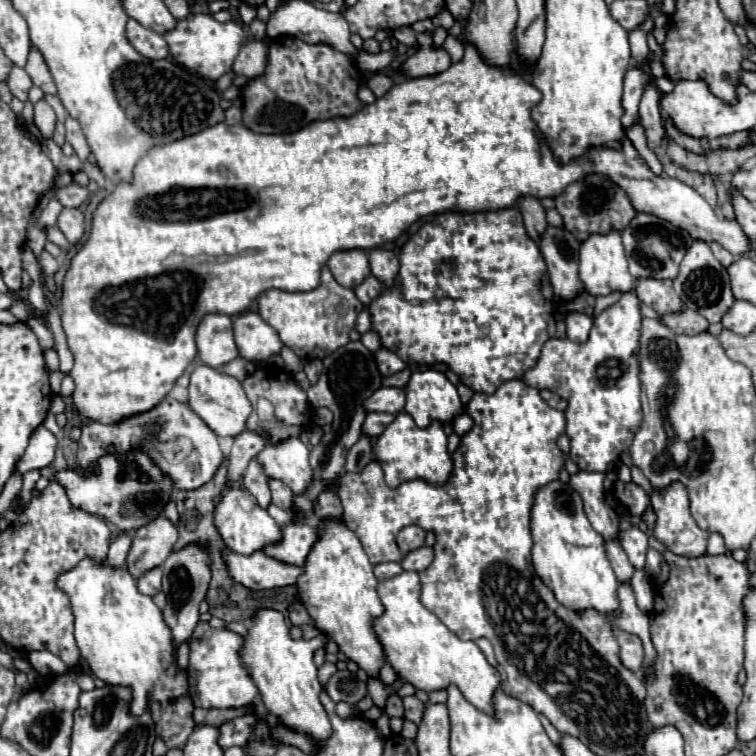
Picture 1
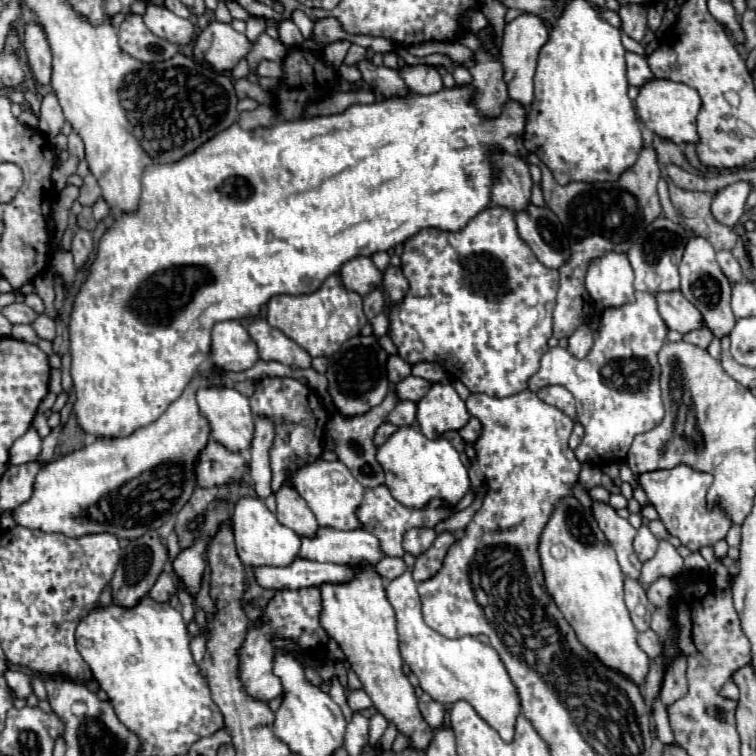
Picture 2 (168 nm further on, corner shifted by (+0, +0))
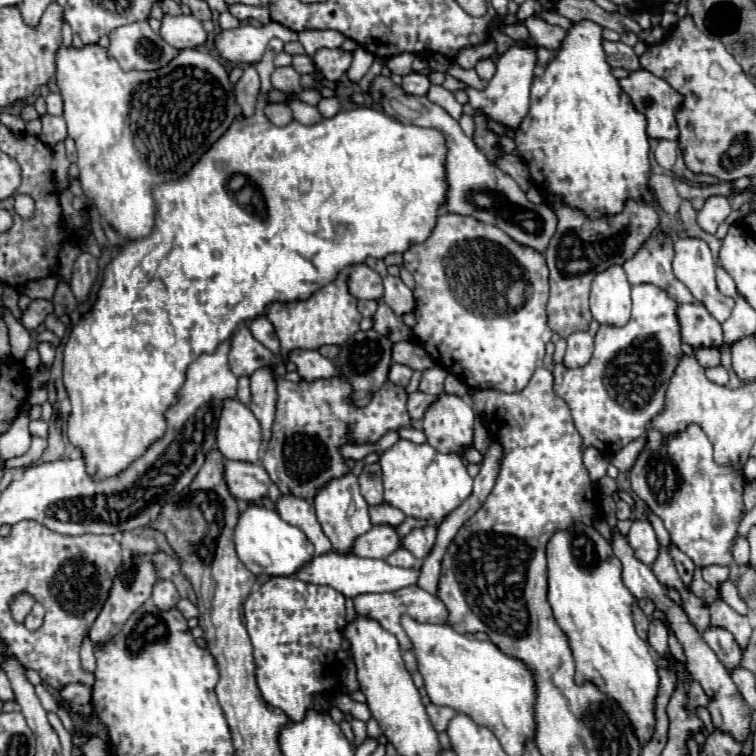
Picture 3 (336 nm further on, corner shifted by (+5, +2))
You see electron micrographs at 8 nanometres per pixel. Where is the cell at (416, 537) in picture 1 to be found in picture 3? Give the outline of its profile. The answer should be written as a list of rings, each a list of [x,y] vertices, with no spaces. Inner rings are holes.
[[[427,525],[421,529],[413,529],[405,539],[403,539],[403,547],[407,551],[411,551],[419,561],[425,559],[425,555],[429,555],[429,551],[433,549],[437,537],[437,527],[435,525]]]

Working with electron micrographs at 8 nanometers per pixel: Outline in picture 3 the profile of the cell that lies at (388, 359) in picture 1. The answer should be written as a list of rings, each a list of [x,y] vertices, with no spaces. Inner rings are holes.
[[[393,363],[393,365],[391,365],[391,371],[389,371],[389,381],[391,381],[391,383],[397,383],[397,385],[401,385],[401,387],[407,387],[411,375],[413,375],[413,369],[411,369],[411,367]]]

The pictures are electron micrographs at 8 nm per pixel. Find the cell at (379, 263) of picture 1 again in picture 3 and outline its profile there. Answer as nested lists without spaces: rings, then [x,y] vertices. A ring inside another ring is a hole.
[[[385,277],[385,295],[383,301],[395,311],[395,315],[405,315],[415,309],[413,291],[399,277]]]

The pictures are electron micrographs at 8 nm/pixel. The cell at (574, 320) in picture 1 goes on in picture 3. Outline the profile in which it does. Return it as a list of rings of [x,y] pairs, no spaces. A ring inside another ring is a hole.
[[[579,331],[567,337],[567,353],[563,359],[565,367],[583,367],[589,363],[593,353],[593,337],[587,331]]]

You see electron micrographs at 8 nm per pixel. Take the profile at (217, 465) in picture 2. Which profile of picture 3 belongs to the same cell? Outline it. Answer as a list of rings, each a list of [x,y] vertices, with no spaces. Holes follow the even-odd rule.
[[[225,461],[225,479],[231,495],[245,503],[267,497],[267,489],[271,485],[271,479],[261,465],[241,461]]]

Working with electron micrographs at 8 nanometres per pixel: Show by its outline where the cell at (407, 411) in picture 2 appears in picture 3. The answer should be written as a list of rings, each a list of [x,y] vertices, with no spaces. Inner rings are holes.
[[[415,391],[415,393],[409,395],[407,409],[409,409],[409,415],[411,415],[415,427],[419,427],[425,411],[429,409],[429,405],[431,405],[433,401],[437,401],[437,397],[435,397],[435,395],[425,395],[423,391]]]

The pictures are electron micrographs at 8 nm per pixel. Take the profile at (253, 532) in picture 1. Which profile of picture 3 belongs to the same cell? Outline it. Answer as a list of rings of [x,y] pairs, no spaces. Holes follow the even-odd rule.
[[[249,505],[235,527],[235,545],[237,545],[237,557],[241,563],[255,575],[269,575],[269,577],[291,577],[301,567],[309,565],[315,557],[311,541],[305,537],[305,533],[285,523],[277,511],[265,509],[261,505]]]

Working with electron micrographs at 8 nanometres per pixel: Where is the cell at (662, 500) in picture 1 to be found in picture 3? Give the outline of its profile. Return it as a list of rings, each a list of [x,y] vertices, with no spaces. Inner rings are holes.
[[[689,425],[683,431],[673,435],[665,435],[657,429],[649,429],[645,433],[645,447],[637,455],[631,471],[629,471],[631,489],[645,501],[645,505],[663,519],[667,531],[671,533],[673,545],[683,551],[697,567],[707,565],[729,565],[733,561],[731,549],[733,539],[737,537],[739,523],[743,519],[743,487],[745,477],[739,469],[731,465],[719,465],[713,459],[713,445],[709,443],[707,435],[697,425]]]

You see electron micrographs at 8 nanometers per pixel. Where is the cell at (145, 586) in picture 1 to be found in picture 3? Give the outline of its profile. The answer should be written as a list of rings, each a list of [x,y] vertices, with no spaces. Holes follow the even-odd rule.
[[[159,581],[153,587],[153,595],[151,595],[153,603],[161,609],[161,611],[169,611],[177,605],[177,601],[181,599],[175,585],[171,581]]]

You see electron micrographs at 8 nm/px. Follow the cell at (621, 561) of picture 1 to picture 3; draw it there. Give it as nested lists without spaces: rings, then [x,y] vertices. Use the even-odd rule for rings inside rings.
[[[635,605],[633,607],[633,621],[635,621],[635,629],[637,629],[637,633],[639,633],[639,637],[641,639],[647,639],[647,627],[649,627],[649,619],[647,619],[647,615]]]

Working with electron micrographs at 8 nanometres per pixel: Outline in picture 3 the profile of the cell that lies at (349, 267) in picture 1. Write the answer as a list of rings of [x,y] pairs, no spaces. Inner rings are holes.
[[[359,263],[351,267],[349,275],[349,293],[357,299],[381,299],[383,297],[383,279],[367,265]]]

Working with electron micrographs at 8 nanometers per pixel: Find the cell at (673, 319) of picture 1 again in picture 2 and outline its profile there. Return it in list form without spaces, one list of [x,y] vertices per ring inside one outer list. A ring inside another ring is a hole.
[[[702,325],[702,329],[694,329],[694,331],[690,331],[690,333],[684,333],[684,341],[694,343],[694,345],[706,349],[706,347],[710,345],[710,341],[712,341],[712,333],[708,331],[706,325]]]

